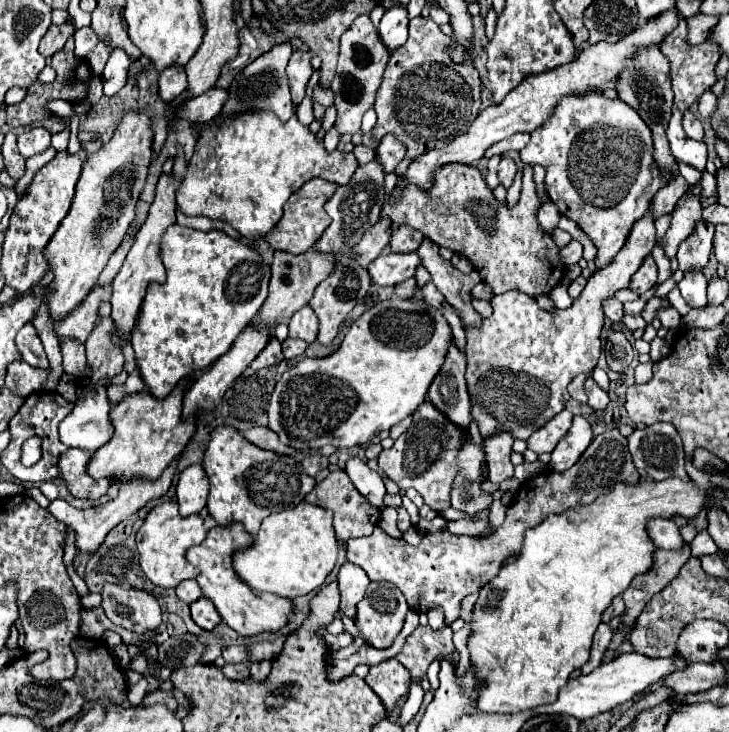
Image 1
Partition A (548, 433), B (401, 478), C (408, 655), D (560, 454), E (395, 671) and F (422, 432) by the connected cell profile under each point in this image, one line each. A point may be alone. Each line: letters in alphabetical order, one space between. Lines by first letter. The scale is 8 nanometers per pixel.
A
B F
C
D
E

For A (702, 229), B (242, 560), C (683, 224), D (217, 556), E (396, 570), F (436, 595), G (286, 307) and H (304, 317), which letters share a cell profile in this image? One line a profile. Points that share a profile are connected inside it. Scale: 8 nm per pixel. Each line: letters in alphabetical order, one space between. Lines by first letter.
A
B
C
D
E F
G
H

